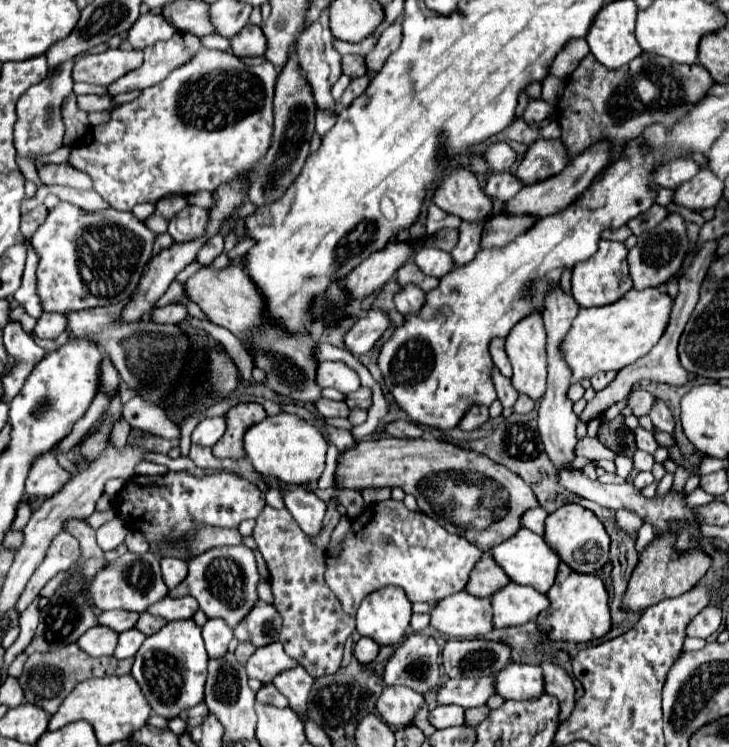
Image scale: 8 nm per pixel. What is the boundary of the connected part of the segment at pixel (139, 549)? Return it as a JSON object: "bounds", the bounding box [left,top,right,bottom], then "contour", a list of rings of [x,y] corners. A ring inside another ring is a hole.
{"bounds":[125,530,149,554],"contour":[[[128,530],[125,544],[130,552],[134,552],[136,554],[145,554],[149,550],[149,545],[143,534],[137,530]]]}

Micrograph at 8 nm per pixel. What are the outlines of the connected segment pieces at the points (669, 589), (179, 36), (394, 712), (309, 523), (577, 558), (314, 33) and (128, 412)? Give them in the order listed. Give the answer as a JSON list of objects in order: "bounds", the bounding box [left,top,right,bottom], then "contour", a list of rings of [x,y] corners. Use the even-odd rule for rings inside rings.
[{"bounds":[624,536,712,612],"contour":[[[656,536],[638,558],[638,564],[632,572],[624,596],[624,608],[642,612],[664,598],[680,596],[692,590],[698,584],[698,580],[708,572],[710,564],[712,558],[706,552],[684,552],[684,556],[676,556],[676,552],[672,552],[672,536]]]},{"bounds":[106,32,202,98],"contour":[[[176,32],[170,40],[152,44],[152,48],[144,50],[144,64],[136,68],[136,72],[128,72],[128,76],[122,76],[120,80],[116,80],[116,84],[106,86],[108,96],[112,98],[122,92],[144,90],[152,84],[158,84],[174,68],[186,64],[200,48],[202,44],[198,36],[192,36],[188,32]]]},{"bounds":[376,686,424,728],"contour":[[[384,686],[376,708],[386,724],[390,724],[392,728],[402,728],[412,724],[412,718],[422,702],[424,698],[418,692],[412,692],[412,688]]]},{"bounds":[280,488,326,536],"contour":[[[280,488],[282,492],[284,492],[284,504],[286,504],[286,508],[290,510],[290,514],[292,514],[292,518],[300,524],[300,528],[308,534],[308,536],[318,536],[320,532],[322,532],[322,528],[324,528],[324,512],[326,512],[326,502],[322,502],[312,490],[308,490],[308,488],[298,488],[298,490],[284,490],[284,488]]]},{"bounds":[544,504,610,574],"contour":[[[566,504],[564,508],[558,508],[556,512],[548,514],[544,538],[550,544],[550,548],[554,548],[560,554],[562,562],[566,562],[576,572],[592,574],[592,572],[598,572],[608,562],[610,536],[606,534],[596,514],[578,504]]]},{"bounds":[296,8,342,112],"contour":[[[324,8],[324,12],[320,14],[320,20],[308,24],[306,30],[300,34],[300,38],[296,42],[296,58],[298,58],[300,70],[304,72],[308,84],[312,88],[312,94],[314,94],[316,104],[320,108],[326,108],[326,110],[336,112],[338,110],[338,104],[330,96],[330,88],[340,78],[342,68],[340,68],[340,54],[334,48],[334,36],[332,36],[332,32],[328,28],[328,8]]]},{"bounds":[122,398,180,440],"contour":[[[132,398],[130,402],[126,402],[122,416],[130,422],[132,428],[146,430],[150,434],[170,438],[170,440],[180,438],[178,426],[168,418],[166,410],[156,404],[148,404],[146,400]]]}]

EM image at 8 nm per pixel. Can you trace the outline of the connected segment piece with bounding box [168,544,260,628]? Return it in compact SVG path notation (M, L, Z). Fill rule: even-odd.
M246 546L212 548L188 562L188 576L168 592L168 596L194 596L208 618L222 618L228 626L236 626L258 602L256 584L260 574L256 570L254 552Z

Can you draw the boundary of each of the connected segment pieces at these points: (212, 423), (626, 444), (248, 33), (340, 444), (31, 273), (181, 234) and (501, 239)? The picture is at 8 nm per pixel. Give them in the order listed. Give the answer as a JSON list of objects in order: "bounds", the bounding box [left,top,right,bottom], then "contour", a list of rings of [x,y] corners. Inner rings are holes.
[{"bounds":[192,418,226,446],"contour":[[[202,418],[192,432],[192,442],[200,446],[214,446],[226,432],[226,418]]]},{"bounds":[598,416,636,456],"contour":[[[618,416],[606,426],[598,430],[598,440],[608,446],[614,454],[624,454],[624,456],[634,456],[636,452],[636,442],[632,430],[624,426],[624,418]]]},{"bounds":[230,24,266,58],"contour":[[[246,24],[246,26],[230,40],[230,46],[232,46],[232,52],[234,52],[238,58],[264,56],[266,40],[264,40],[264,34],[262,34],[260,26]]]},{"bounds":[325,424,356,452],"contour":[[[325,424],[326,431],[328,433],[329,440],[334,444],[339,452],[343,452],[356,443],[352,434],[348,430],[339,429],[330,425]]]},{"bounds":[14,244,42,314],"contour":[[[28,244],[28,258],[22,276],[22,286],[14,292],[14,300],[26,310],[26,314],[42,314],[42,306],[36,294],[36,268],[38,268],[38,256],[36,252],[32,252],[32,244]]]},{"bounds":[168,206,208,242],"contour":[[[198,206],[182,208],[168,224],[168,232],[174,242],[188,242],[204,234],[204,226],[208,222],[208,212]]]},{"bounds":[480,216,534,248],"contour":[[[494,216],[484,224],[480,248],[504,248],[534,226],[534,216]]]}]

